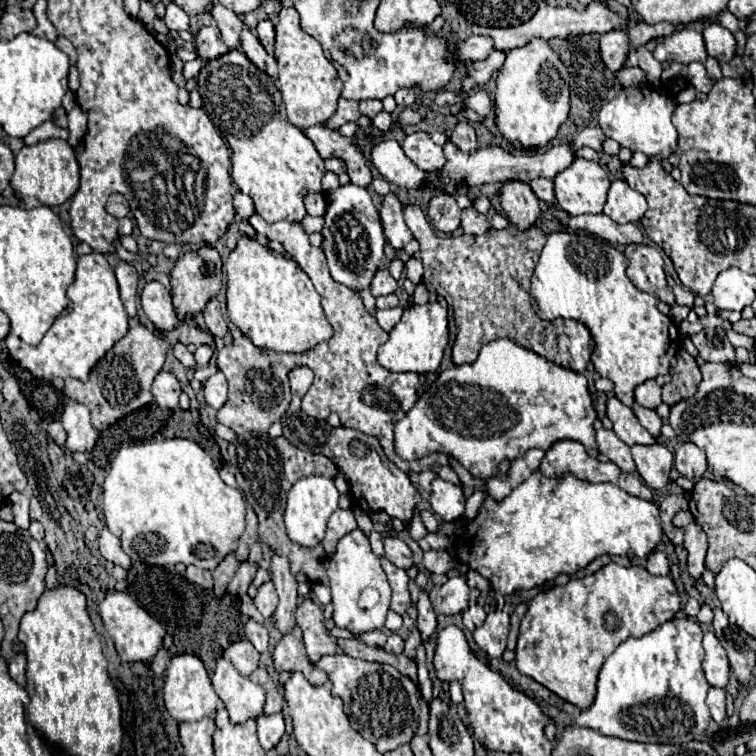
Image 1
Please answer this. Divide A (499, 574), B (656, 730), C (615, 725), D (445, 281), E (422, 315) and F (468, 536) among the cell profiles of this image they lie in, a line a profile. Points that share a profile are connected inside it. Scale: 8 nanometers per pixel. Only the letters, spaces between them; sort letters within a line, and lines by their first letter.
A F
B C
D
E

